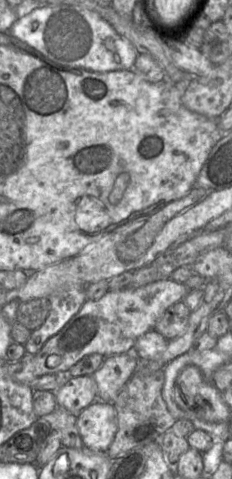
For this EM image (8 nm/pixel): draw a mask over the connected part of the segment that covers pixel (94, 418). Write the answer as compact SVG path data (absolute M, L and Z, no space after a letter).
M96 400L76 417L84 446L106 452L118 430L117 412L113 403Z

